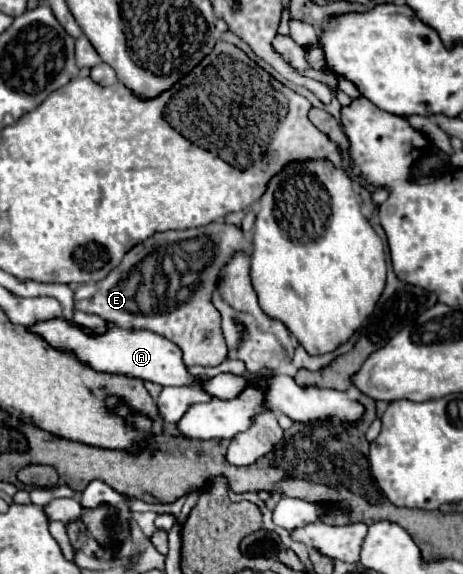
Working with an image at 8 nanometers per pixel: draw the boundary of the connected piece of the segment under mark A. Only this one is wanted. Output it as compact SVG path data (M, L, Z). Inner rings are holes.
M65 317L37 321L29 325L27 331L41 337L49 347L63 353L71 353L75 359L79 359L79 363L91 367L97 373L125 375L131 379L151 381L159 385L185 385L185 383L201 381L199 377L193 377L187 373L187 367L181 363L179 347L153 331L123 329L115 323L107 323L105 333L97 333L95 329L91 333L85 333L79 325L75 325L73 321L67 321Z

